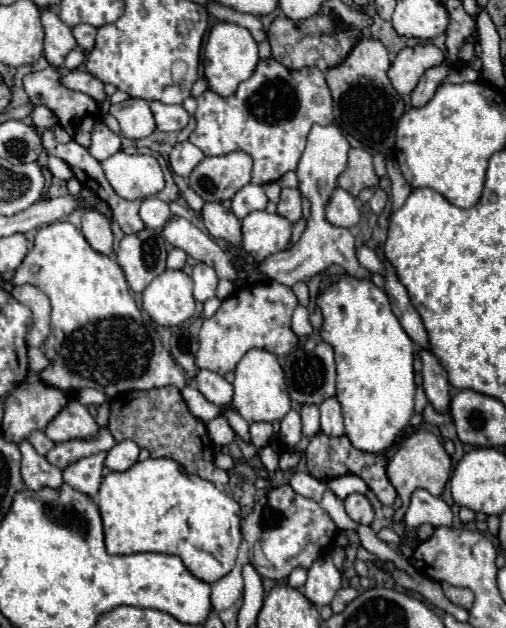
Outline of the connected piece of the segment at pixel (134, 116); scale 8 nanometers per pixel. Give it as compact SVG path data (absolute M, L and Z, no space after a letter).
M127 99L119 105L111 105L109 111L121 125L121 133L129 139L141 139L153 133L155 119L145 99Z

